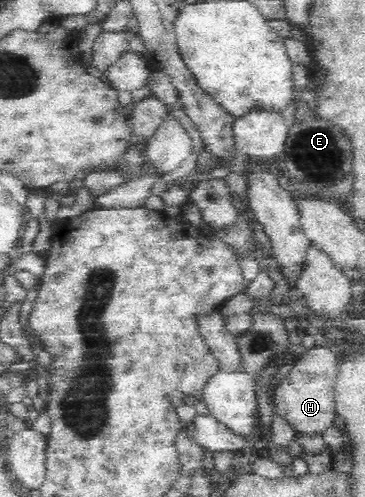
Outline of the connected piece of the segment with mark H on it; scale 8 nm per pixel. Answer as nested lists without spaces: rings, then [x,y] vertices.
[[[315,346],[297,356],[293,369],[289,371],[274,390],[273,407],[279,416],[287,420],[296,432],[325,433],[333,426],[337,412],[335,409],[335,383],[339,365],[330,347]]]

